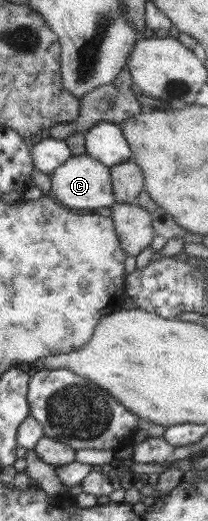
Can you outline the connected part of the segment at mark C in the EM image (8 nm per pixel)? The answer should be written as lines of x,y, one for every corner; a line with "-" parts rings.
71,156
50,176
51,192
60,203
75,210
95,210
97,207
110,207
114,197
110,191
109,167
100,164
89,156

